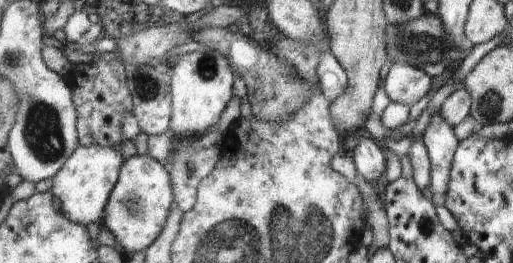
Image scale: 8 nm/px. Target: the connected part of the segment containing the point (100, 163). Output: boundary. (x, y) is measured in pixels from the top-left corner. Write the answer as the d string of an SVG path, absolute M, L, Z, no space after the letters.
M80 144L53 180L51 190L55 193L56 205L76 223L104 223L106 207L110 203L112 191L119 184L124 164L124 155L114 147L86 147Z

